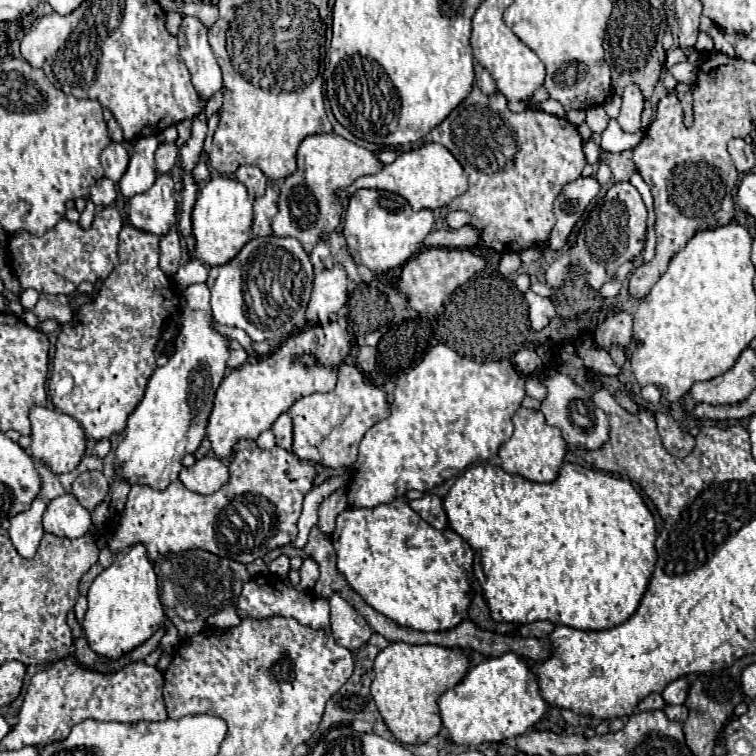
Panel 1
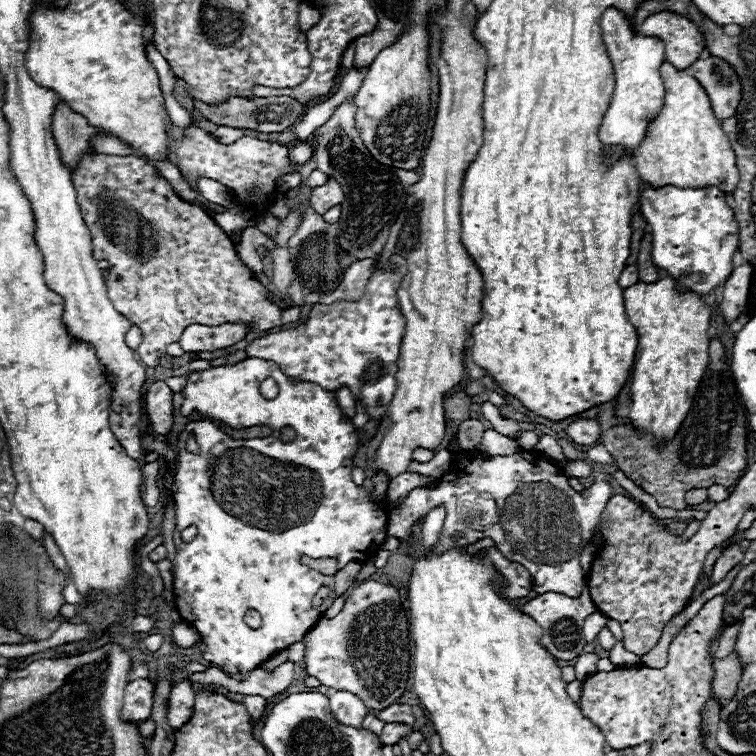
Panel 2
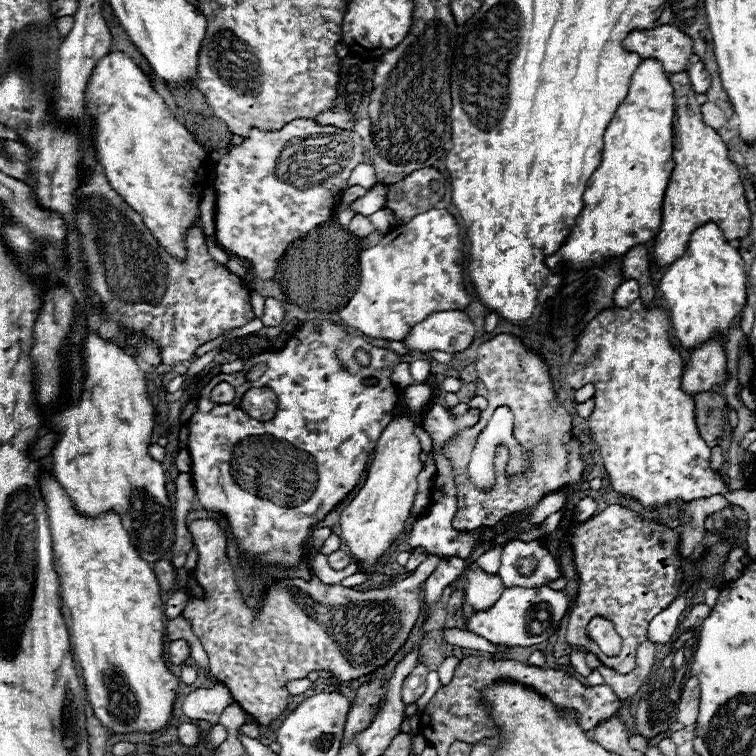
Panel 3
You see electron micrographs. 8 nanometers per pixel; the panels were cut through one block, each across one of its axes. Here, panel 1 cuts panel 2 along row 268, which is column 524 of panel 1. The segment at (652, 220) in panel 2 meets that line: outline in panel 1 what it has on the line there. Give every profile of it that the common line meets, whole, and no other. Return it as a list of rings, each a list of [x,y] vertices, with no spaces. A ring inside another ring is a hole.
[[[508,652],[500,658],[488,658],[472,666],[468,674],[450,690],[438,698],[442,726],[448,730],[448,740],[464,746],[478,746],[484,742],[502,742],[524,734],[534,722],[538,722],[548,704],[538,690],[532,688],[536,676],[530,666]]]

